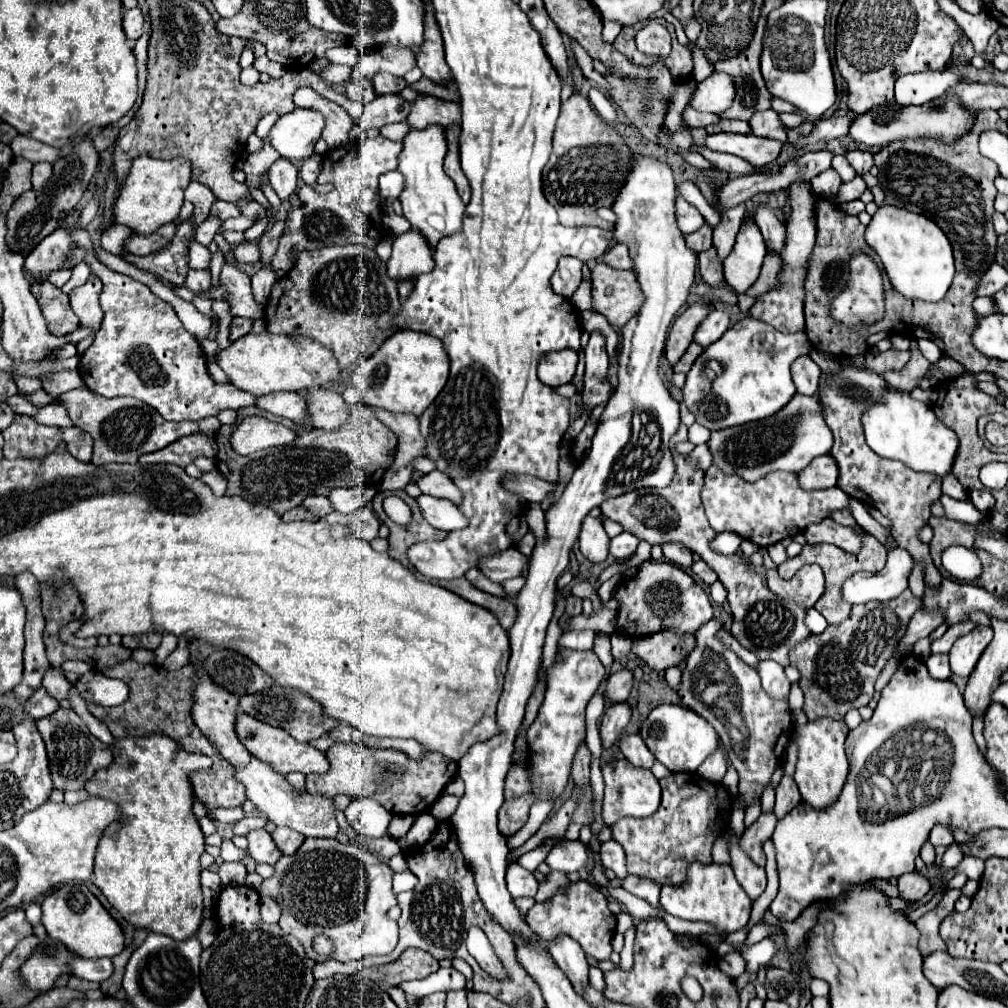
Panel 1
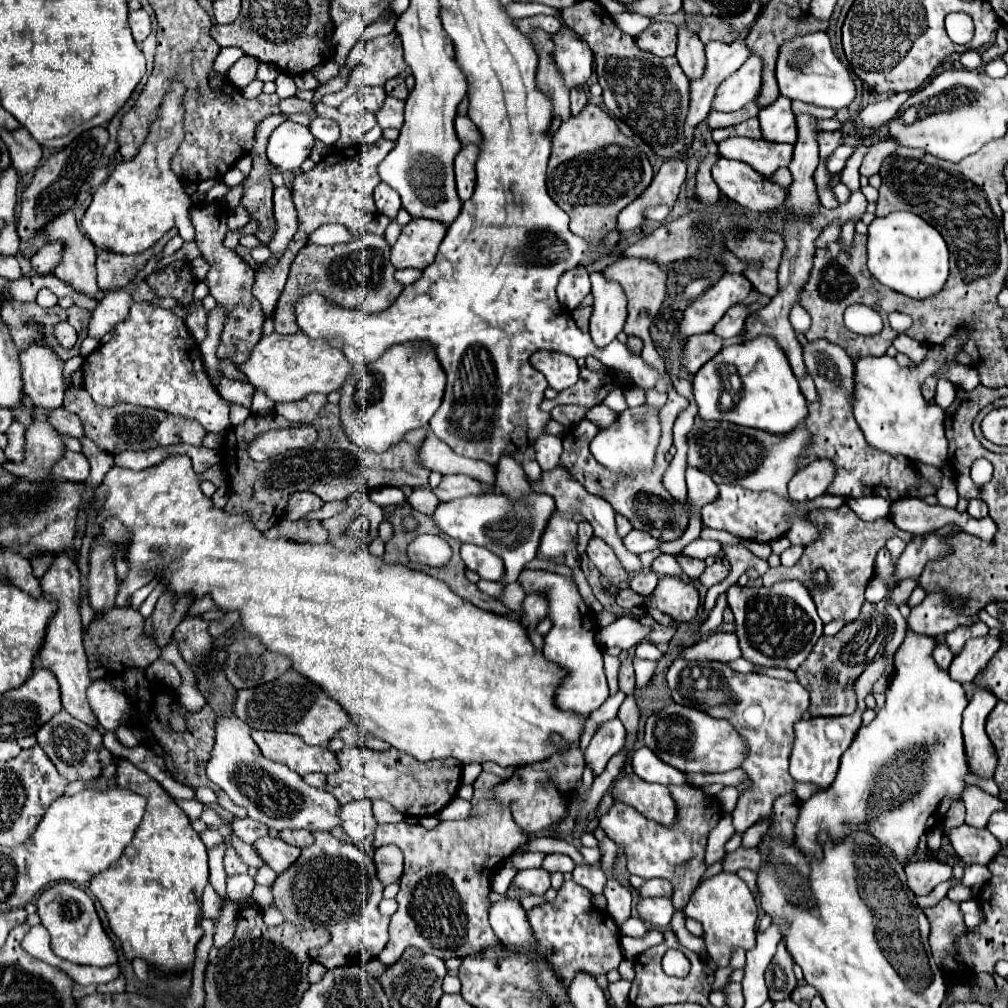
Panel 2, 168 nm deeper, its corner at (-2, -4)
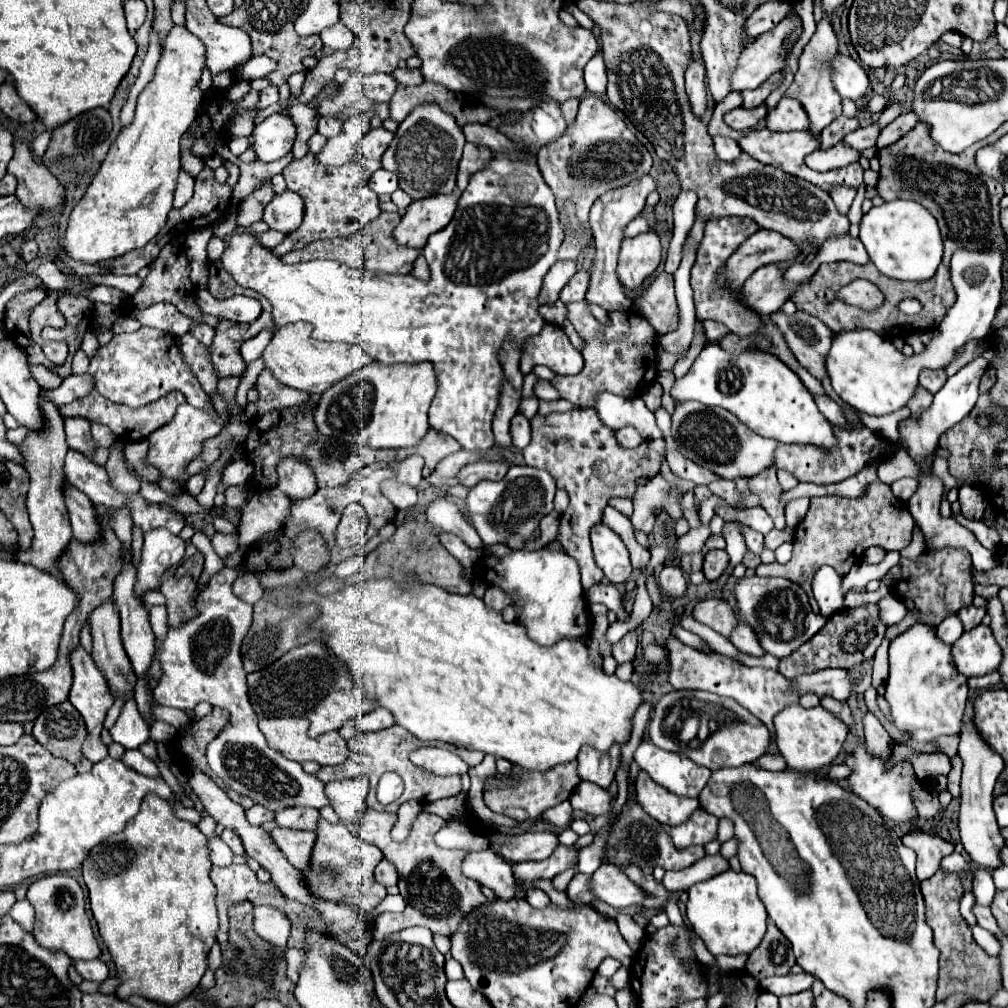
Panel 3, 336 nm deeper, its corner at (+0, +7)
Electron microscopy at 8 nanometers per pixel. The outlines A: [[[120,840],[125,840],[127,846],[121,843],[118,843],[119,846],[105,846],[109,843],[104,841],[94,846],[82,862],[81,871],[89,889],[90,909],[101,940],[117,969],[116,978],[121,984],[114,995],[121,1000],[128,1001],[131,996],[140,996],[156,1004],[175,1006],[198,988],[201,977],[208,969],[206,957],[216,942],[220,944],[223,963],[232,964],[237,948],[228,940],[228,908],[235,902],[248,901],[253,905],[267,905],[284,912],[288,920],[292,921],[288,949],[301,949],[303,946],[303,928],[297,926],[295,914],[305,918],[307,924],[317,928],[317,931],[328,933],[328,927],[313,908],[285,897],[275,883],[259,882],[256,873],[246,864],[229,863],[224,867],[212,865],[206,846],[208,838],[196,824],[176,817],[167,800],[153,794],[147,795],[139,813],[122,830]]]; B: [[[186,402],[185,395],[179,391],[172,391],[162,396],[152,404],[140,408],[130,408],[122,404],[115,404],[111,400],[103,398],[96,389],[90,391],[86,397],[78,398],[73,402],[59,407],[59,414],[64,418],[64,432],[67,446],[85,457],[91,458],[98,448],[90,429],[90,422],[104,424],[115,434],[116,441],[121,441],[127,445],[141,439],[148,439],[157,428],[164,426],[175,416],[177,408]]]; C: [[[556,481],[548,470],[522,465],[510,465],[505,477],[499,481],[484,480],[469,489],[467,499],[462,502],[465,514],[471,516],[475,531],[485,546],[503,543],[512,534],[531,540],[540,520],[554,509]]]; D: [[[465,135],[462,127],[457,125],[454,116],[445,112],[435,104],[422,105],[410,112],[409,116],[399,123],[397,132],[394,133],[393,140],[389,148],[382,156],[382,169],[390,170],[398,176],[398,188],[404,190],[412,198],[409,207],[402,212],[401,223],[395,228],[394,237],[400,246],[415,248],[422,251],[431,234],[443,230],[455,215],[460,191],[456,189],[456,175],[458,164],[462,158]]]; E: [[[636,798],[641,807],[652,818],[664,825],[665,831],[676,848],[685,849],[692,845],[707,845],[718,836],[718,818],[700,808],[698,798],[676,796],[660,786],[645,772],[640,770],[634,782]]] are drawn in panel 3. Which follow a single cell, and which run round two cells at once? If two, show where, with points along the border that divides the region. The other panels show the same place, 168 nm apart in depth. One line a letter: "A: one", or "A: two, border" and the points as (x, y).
A: two, border (212, 865), (209, 877), (215, 889), (214, 899), (219, 921), (217, 941)
B: two, border (64, 419), (71, 416), (82, 416), (90, 421)
C: one
D: two, border (456, 190), (434, 195), (413, 200)
E: two, border (699, 807), (682, 823), (678, 825), (664, 825)

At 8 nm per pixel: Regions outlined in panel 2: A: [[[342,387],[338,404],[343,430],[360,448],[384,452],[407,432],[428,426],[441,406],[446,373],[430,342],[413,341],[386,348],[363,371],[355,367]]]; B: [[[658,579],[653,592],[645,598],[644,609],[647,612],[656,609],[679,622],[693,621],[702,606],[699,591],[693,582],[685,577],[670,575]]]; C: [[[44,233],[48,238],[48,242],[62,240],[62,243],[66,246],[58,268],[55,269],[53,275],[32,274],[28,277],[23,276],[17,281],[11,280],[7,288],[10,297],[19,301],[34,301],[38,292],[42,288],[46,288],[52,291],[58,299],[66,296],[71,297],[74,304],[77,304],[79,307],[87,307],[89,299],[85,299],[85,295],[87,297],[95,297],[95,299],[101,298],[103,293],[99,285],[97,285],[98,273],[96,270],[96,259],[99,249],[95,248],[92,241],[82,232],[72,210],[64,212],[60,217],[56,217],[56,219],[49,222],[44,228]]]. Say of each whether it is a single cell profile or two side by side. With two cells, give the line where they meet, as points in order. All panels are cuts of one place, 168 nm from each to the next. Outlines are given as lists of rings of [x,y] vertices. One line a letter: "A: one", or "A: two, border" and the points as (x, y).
A: one
B: one
C: two, border (54, 274), (68, 286), (84, 295)

